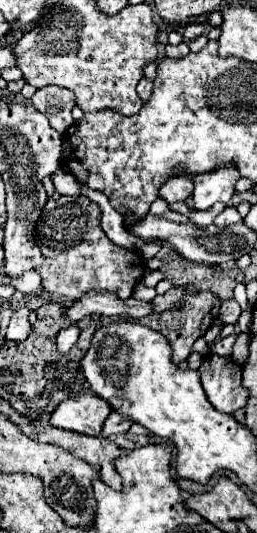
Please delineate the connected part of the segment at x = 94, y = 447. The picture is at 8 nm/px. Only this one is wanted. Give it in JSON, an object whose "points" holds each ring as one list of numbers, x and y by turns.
{"points":[[23,425,25,435,39,443,53,443,69,451,71,455,87,461,99,473,99,479,113,489,121,489,121,477,113,467,113,459,123,453,119,445,115,445,107,437,87,437,79,435,77,431,63,431,59,427,41,427,41,425]]}

